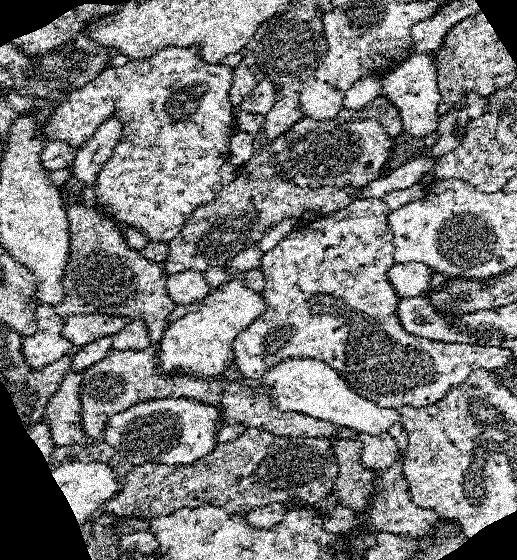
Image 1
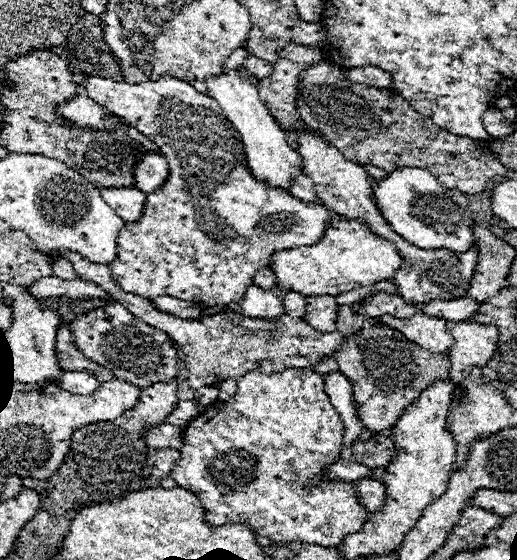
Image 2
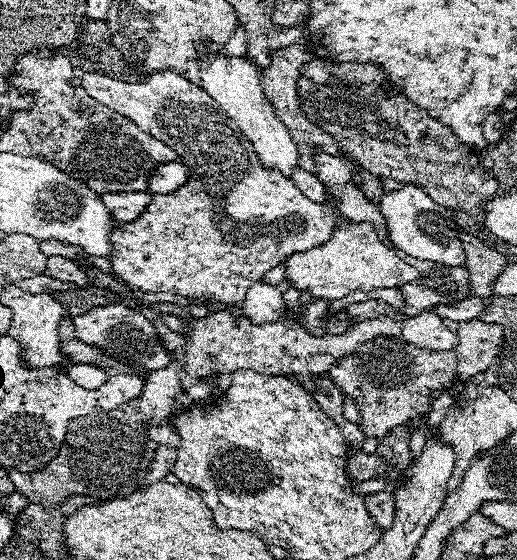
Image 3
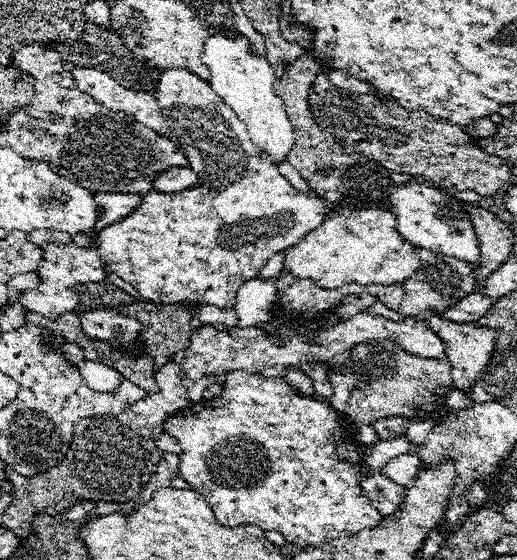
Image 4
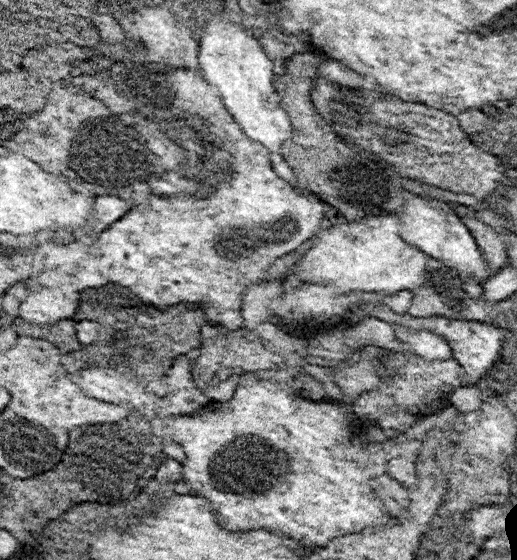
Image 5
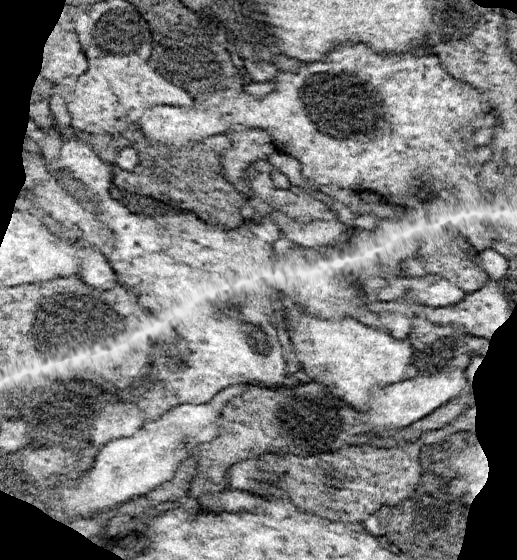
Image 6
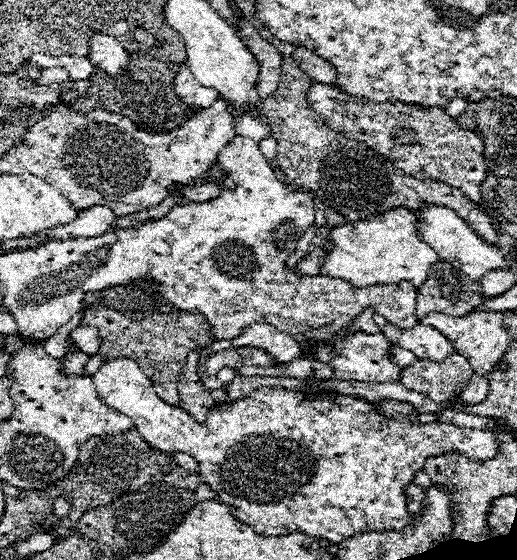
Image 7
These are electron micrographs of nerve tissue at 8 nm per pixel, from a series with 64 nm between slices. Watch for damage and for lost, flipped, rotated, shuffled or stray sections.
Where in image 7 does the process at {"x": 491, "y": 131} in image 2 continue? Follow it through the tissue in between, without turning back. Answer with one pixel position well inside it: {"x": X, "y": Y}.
{"x": 456, "y": 107}

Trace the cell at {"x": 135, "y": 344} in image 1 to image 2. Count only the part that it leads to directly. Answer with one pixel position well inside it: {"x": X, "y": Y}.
{"x": 380, "y": 305}

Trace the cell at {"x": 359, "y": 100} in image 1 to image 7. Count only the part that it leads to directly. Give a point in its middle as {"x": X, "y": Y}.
{"x": 287, "y": 462}

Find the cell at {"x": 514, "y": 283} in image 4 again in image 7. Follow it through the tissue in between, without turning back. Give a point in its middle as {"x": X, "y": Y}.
{"x": 495, "y": 283}

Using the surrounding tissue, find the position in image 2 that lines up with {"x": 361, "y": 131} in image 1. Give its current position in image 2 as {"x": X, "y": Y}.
{"x": 92, "y": 351}

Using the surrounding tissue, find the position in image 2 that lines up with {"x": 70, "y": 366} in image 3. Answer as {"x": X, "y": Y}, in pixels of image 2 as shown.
{"x": 69, "y": 373}

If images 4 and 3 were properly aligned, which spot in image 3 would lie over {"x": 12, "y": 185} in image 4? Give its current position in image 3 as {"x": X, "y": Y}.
{"x": 18, "y": 191}

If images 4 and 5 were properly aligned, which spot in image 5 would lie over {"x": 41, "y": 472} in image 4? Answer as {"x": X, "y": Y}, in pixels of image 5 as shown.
{"x": 37, "y": 475}

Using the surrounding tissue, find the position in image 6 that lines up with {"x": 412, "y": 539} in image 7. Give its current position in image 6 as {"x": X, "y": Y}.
{"x": 503, "y": 87}

